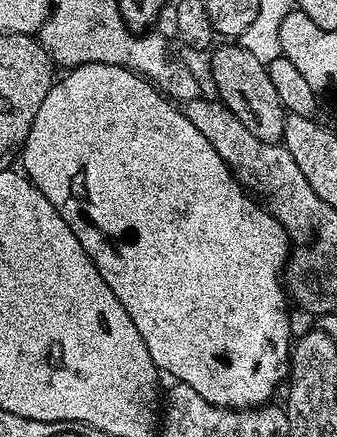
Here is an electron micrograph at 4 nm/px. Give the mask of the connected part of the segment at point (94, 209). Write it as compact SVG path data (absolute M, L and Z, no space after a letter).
M82 64L71 67L65 74L68 74L65 78L57 77L53 81L50 92L46 92L46 100L42 100L42 108L38 108L38 116L34 116L34 124L22 147L23 173L40 189L42 196L54 204L62 220L66 220L70 232L78 236L78 244L82 244L102 280L110 284L110 292L118 296L130 320L134 320L134 328L138 328L138 336L142 336L157 370L167 377L169 374L170 379L176 382L185 382L212 405L249 410L271 403L275 399L272 397L276 389L279 386L281 389L285 381L288 359L294 345L288 319L290 299L282 281L282 271L290 253L288 233L279 220L237 182L236 175L228 169L222 156L218 156L210 140L206 140L206 136L190 124L183 109L173 105L149 79L135 70L114 64Z

